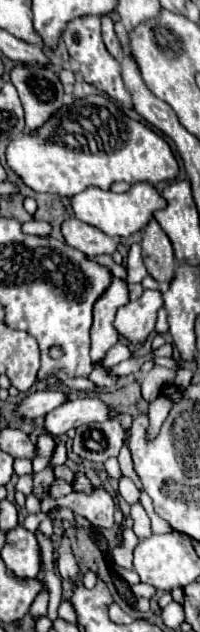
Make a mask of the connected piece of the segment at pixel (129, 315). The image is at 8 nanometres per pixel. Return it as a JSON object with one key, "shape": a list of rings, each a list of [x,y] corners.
{"shape":[[[145,290],[139,300],[119,308],[115,328],[133,344],[141,344],[153,332],[159,308],[163,308],[161,292]]]}

